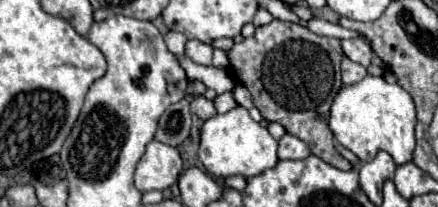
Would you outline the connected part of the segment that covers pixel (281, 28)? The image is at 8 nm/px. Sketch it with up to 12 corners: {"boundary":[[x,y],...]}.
{"boundary":[[274,19],[228,49],[226,71],[322,161],[342,89],[338,39]]}

